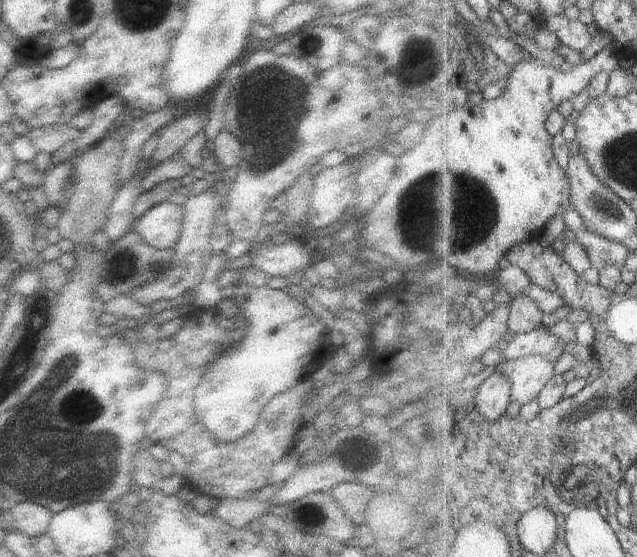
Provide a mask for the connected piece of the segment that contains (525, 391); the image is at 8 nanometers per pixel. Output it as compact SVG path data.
M533 355L500 363L496 372L511 379L511 401L520 402L521 407L538 397L546 384L557 373L555 362L543 355Z

